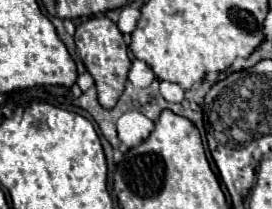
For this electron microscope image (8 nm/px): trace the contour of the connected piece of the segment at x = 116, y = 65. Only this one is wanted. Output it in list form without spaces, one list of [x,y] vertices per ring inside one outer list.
[[[90,17],[88,21],[84,21],[76,27],[74,41],[76,41],[78,55],[82,57],[88,73],[94,77],[100,105],[104,109],[112,109],[124,91],[126,75],[132,65],[130,57],[128,57],[128,45],[124,43],[122,33],[118,31],[116,23],[112,23],[108,17]]]

